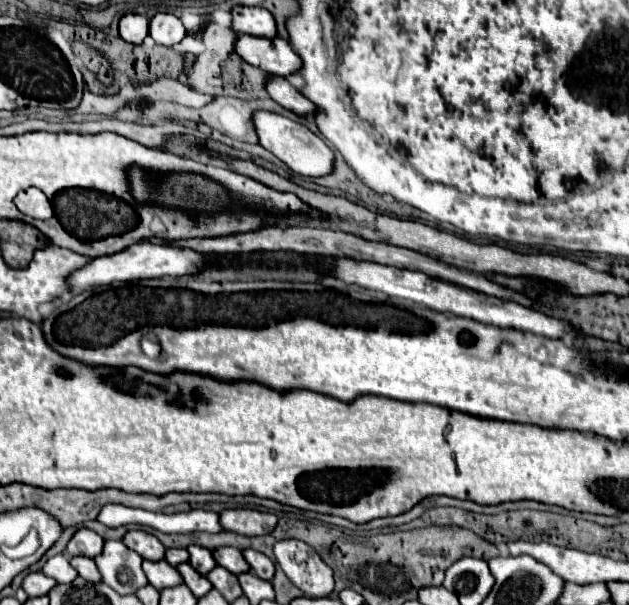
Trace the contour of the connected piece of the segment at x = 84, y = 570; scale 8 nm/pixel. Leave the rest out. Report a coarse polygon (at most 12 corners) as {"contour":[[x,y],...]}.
{"contour":[[71,558],[73,568],[89,582],[101,582],[91,558]]}

